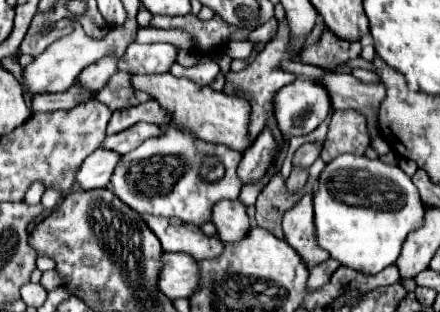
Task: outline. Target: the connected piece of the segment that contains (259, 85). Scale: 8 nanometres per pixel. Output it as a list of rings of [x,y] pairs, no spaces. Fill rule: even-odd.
[[[286,21],[278,27],[278,33],[274,35],[274,39],[270,43],[266,43],[266,47],[258,53],[258,57],[254,59],[254,63],[250,63],[244,71],[228,71],[226,75],[226,85],[224,85],[224,93],[226,95],[236,95],[242,93],[240,97],[244,97],[250,107],[252,107],[252,115],[250,115],[250,143],[256,141],[256,137],[260,135],[260,131],[264,129],[268,117],[274,115],[274,97],[280,91],[280,87],[292,83],[296,79],[296,75],[290,75],[286,71],[280,69],[280,61],[288,59],[286,55],[286,47],[288,47],[288,25]]]

